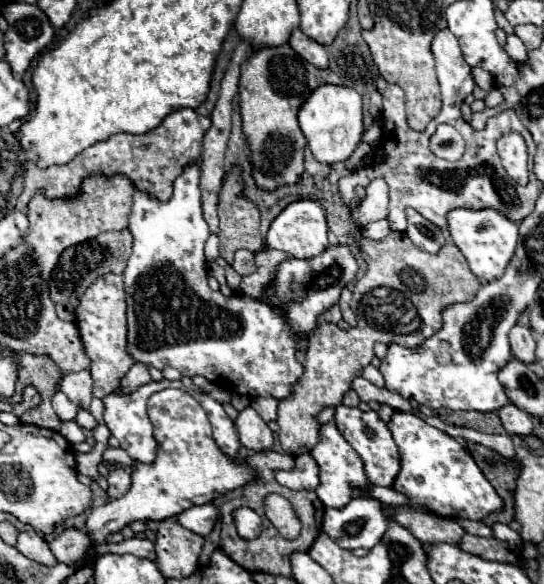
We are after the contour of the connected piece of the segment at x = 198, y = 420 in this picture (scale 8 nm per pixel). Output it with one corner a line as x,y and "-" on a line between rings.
163,389
163,391
153,393
147,401
147,413
149,413
149,419
153,425
153,437
157,441
157,457
153,463
135,461
135,465
131,469
133,483
131,483
129,491
119,499
109,499
105,505
99,505
89,513
87,531
89,531
89,537
93,539
93,543
105,541
105,537
109,533
121,531
131,521
147,521
147,519
163,521
163,519
169,519
169,517
175,517
175,515
187,511
193,505
205,505
209,501
223,497
225,493
229,493
237,487
245,487
245,485
257,481
257,471
253,467
249,467
245,461
237,461
235,457
225,455
217,447
207,413
199,405
199,401
193,399
187,391

